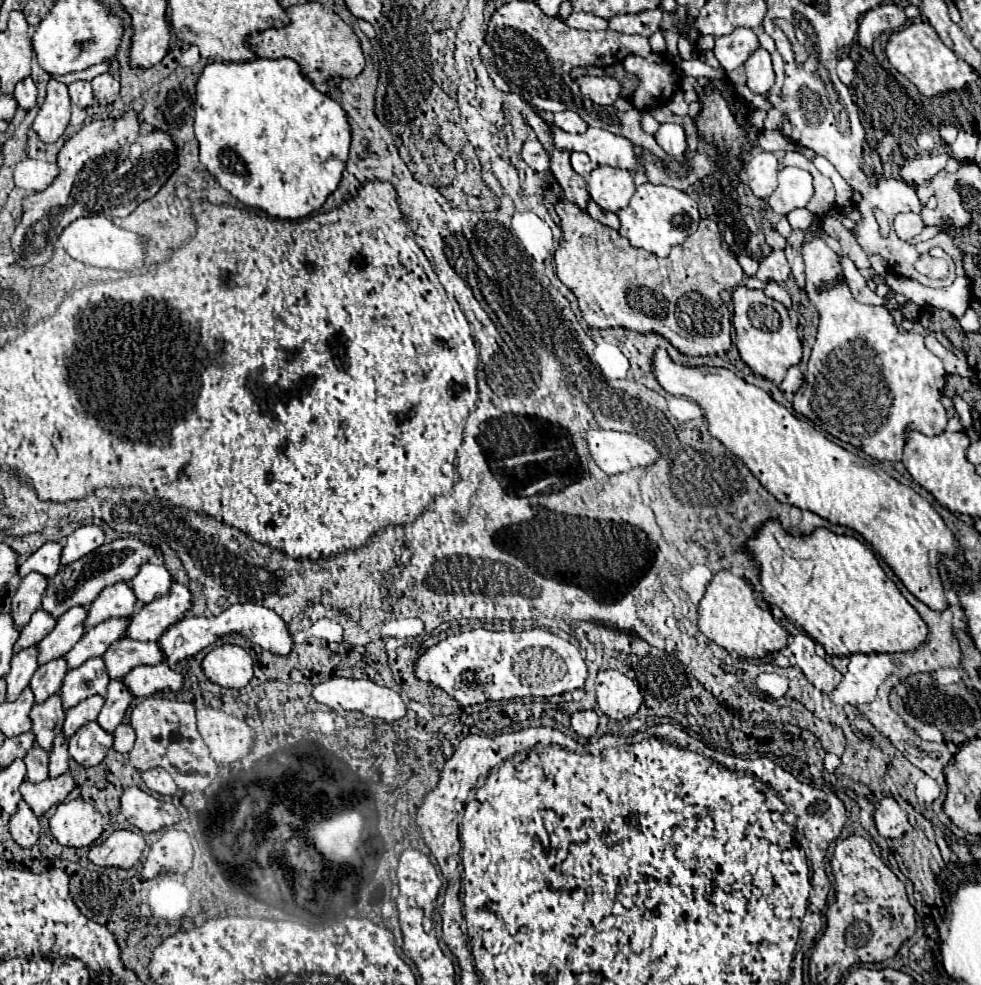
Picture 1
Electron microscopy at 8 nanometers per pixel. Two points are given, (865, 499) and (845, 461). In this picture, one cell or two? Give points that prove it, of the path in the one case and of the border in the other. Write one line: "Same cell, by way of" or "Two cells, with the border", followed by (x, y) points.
Same cell, by way of (844, 488)

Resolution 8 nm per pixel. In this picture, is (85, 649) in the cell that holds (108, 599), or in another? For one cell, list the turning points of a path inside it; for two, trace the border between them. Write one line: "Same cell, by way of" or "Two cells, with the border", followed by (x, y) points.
Two cells, with the border (86, 630), (92, 629), (93, 627), (96, 627), (97, 625), (103, 623), (103, 621), (108, 621), (112, 618), (130, 617)

